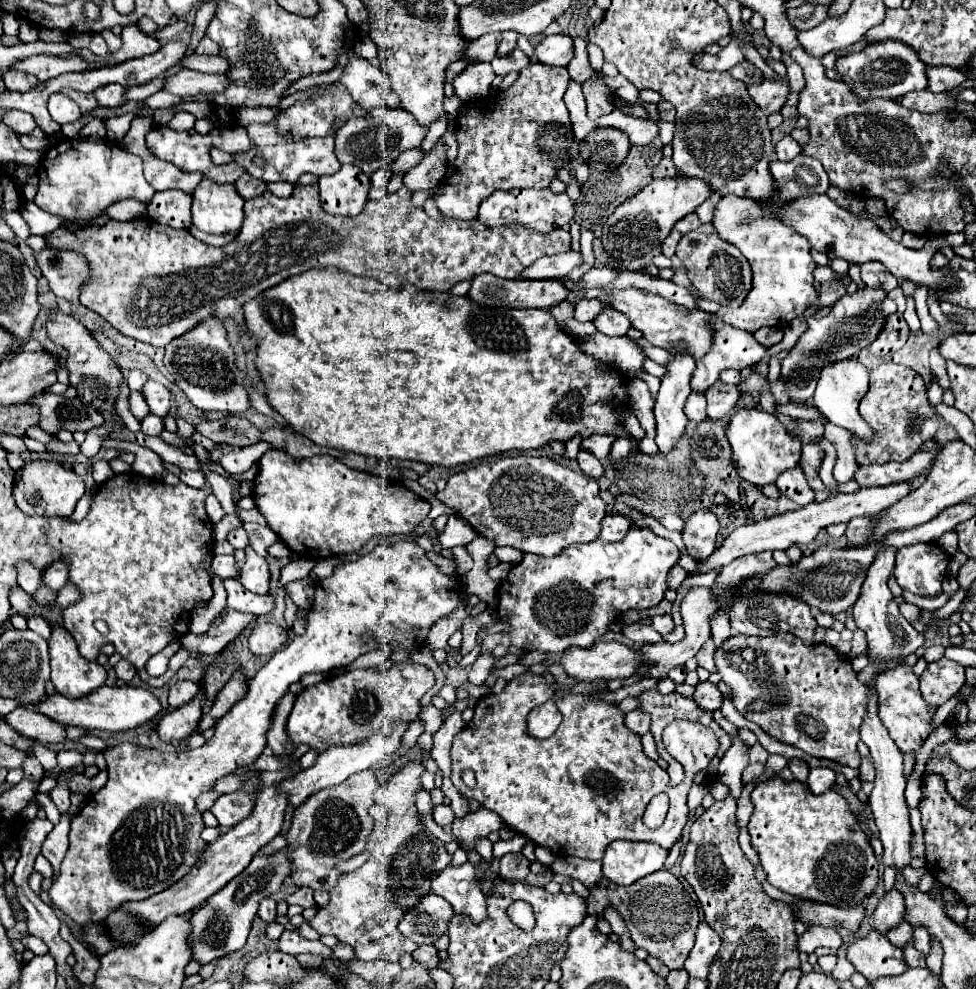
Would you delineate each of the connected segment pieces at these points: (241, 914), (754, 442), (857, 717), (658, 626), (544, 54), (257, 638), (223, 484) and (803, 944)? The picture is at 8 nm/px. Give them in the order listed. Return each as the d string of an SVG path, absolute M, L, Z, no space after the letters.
M285 850L273 854L273 856L255 856L251 864L235 876L221 892L217 892L213 898L205 902L203 908L199 908L193 918L193 934L189 936L189 946L193 950L193 958L201 964L211 962L213 958L223 958L239 948L245 946L245 940L251 930L251 922L257 914L257 904L277 892L283 884L283 880L291 874L291 862L287 860Z
M739 408L727 426L727 440L731 444L733 462L742 479L758 487L774 484L778 476L799 464L801 442L783 428L773 416L757 408Z
M785 632L765 638L757 636L733 636L715 652L715 664L725 684L733 690L733 704L739 714L775 740L791 744L813 758L825 758L839 766L859 766L859 728L863 722L867 686L859 682L857 672L851 668L851 660L827 644L805 646L801 638Z
M665 614L665 616L653 616L653 622L651 622L651 624L653 624L653 628L655 628L661 636L673 632L673 628L675 628L671 614Z
M567 34L547 36L535 46L535 56L549 66L567 66L573 58L573 38Z
M259 624L249 636L249 650L253 654L273 654L289 638L289 632L277 624Z
M205 474L205 478L209 480L213 494L217 496L217 500L221 502L225 514L235 514L235 502L233 502L233 486L219 474Z
M809 928L797 940L797 950L805 952L805 954L813 954L819 946L839 948L841 946L841 936L835 930L829 930L829 928Z

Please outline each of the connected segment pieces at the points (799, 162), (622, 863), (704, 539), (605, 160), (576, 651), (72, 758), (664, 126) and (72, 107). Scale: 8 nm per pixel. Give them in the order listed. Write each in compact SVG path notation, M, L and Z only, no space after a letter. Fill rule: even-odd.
M797 156L789 162L771 162L769 172L777 184L777 196L773 204L779 208L783 202L793 202L811 194L827 194L829 180L819 160L809 156Z
M611 842L603 858L603 876L615 884L629 886L643 876L663 868L669 850L653 842Z
M697 510L685 520L681 538L687 546L687 552L695 560L707 560L715 550L715 536L719 532L717 516L709 510Z
M599 126L581 142L581 160L595 172L607 172L623 164L629 148L631 142L625 132L611 126Z
M597 642L591 648L571 648L561 658L561 666L571 678L581 682L629 678L641 666L641 654L619 642Z
M60 751L57 757L57 766L53 770L45 770L43 778L47 778L47 776L55 778L59 772L82 763L82 759L82 754L62 754L62 751Z
M662 120L655 123L659 127L659 138L661 138L661 142L663 142L663 144L671 144L673 134L675 134L675 126L669 124L669 122L663 122Z
M57 92L49 98L49 112L57 124L69 124L81 118L81 110L77 108L77 104L73 104L73 100L63 92Z

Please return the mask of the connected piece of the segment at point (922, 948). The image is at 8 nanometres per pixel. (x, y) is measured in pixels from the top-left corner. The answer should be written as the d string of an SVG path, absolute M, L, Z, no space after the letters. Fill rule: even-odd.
M915 928L913 946L915 946L919 952L923 952L925 956L929 954L929 934L925 932L925 928Z

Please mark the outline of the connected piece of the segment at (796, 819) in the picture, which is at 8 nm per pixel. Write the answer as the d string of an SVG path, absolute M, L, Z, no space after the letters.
M773 778L755 786L751 792L751 802L755 806L747 824L751 846L759 854L759 862L771 886L791 896L837 908L853 908L865 904L865 900L875 892L879 884L879 862L857 816L851 812L849 802L839 792L829 790L821 796L813 796L809 788L797 780L787 784L781 778Z

